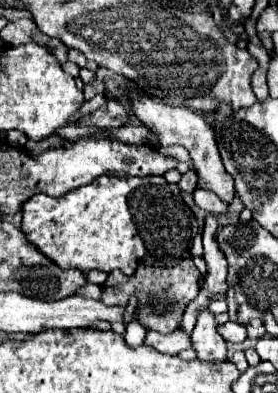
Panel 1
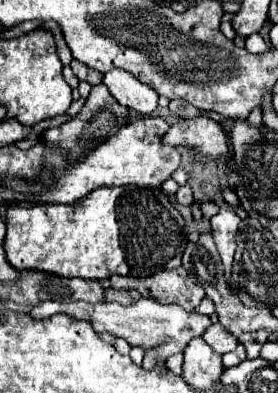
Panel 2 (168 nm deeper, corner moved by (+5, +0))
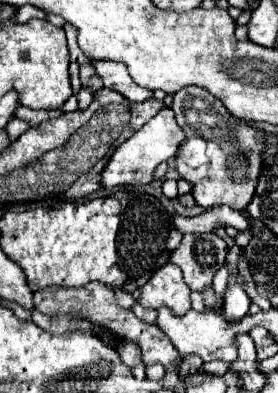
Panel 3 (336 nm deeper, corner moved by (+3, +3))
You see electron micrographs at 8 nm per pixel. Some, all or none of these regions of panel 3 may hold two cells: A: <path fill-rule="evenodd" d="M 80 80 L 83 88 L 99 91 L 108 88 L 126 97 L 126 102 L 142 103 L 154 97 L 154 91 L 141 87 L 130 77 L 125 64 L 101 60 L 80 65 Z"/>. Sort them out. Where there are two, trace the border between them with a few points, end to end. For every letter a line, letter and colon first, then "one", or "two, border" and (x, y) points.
A: two, border (93, 61), (93, 68), (104, 86)

